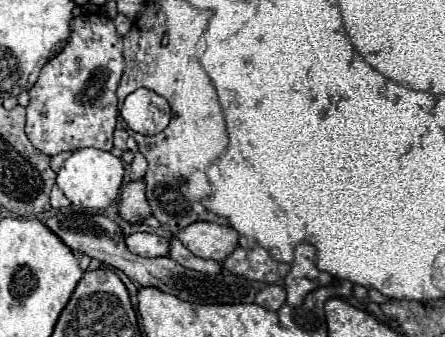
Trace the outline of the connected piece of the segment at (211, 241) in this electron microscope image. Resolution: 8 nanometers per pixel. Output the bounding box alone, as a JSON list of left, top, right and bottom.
[176,221,238,263]

